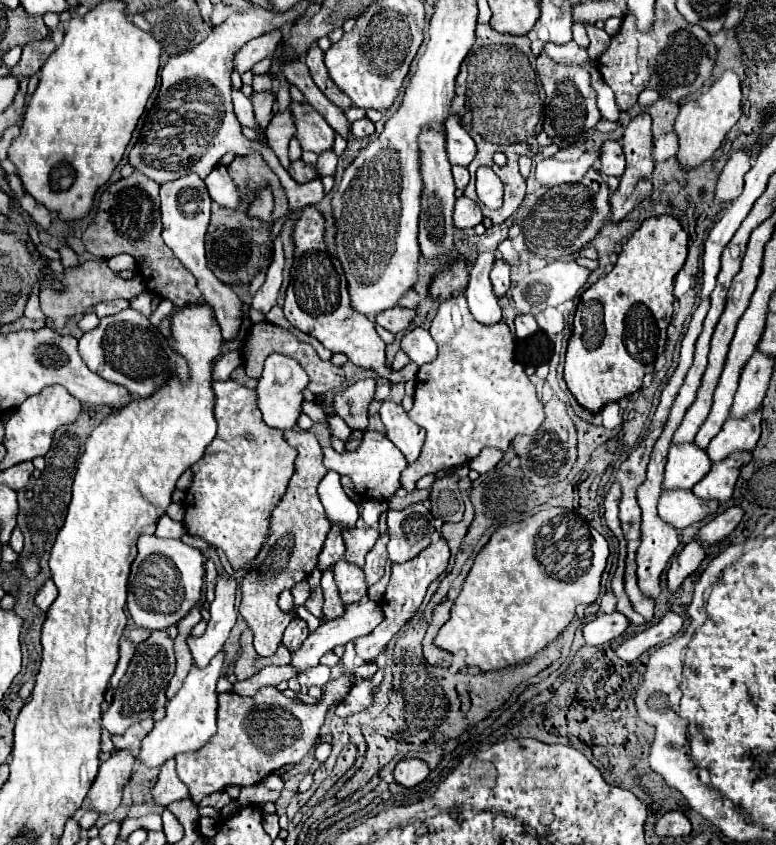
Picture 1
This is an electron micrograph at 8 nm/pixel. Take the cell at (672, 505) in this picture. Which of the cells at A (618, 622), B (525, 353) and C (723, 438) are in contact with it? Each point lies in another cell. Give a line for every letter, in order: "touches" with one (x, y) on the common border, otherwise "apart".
A: apart
B: apart
C: apart

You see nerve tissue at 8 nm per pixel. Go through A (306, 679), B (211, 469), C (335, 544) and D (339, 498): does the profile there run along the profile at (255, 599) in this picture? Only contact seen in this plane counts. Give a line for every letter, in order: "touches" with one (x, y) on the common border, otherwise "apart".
A: apart
B: touches (282, 496)
C: touches (323, 544)
D: touches (320, 500)

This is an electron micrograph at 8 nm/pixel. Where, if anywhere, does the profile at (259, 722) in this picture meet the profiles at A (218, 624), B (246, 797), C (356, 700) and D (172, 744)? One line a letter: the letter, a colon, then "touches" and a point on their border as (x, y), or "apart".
A: apart
B: touches (250, 784)
C: touches (349, 693)
D: touches (211, 737)

